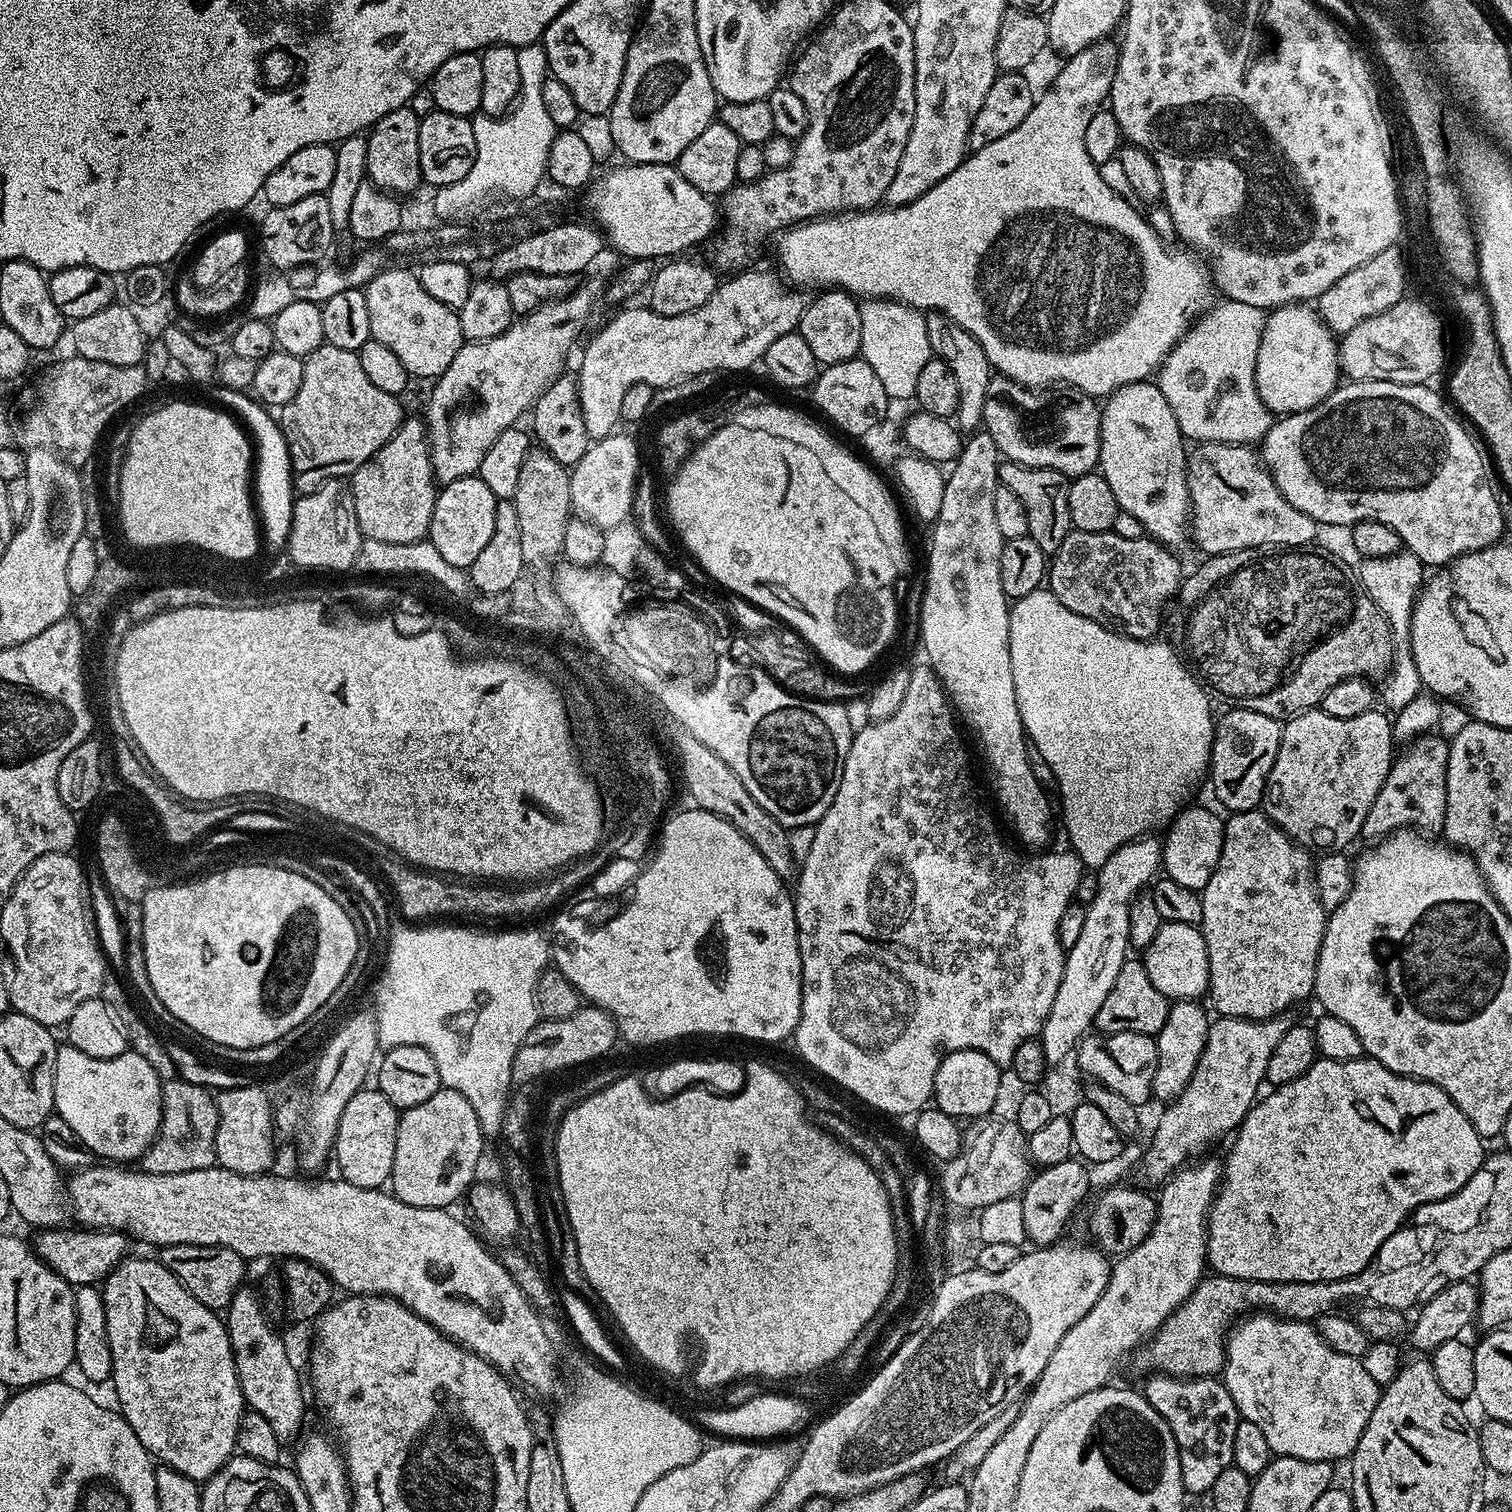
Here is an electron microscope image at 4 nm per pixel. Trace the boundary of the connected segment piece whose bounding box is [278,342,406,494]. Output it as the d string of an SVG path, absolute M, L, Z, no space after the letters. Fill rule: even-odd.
M326 342L309 356L303 357L303 361L302 386L298 386L298 394L294 394L294 398L290 398L290 402L286 402L278 412L279 426L289 447L293 486L300 494L313 492L330 480L347 477L350 470L355 470L359 464L382 450L382 446L390 442L400 423L406 419L406 411L399 404L401 401L386 394L386 390L378 390L378 386L370 382L370 377L362 371L362 362L357 353Z

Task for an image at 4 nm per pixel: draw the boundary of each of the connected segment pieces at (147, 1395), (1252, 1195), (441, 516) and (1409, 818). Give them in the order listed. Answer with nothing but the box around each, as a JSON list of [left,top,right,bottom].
[[102,1256,246,1482],[1206,1055,1486,1284],[427,475,496,570],[1360,734,1449,842]]

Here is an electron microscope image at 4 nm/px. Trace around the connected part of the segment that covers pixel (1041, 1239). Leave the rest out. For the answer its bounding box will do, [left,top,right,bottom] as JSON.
[1019,1158,1089,1245]

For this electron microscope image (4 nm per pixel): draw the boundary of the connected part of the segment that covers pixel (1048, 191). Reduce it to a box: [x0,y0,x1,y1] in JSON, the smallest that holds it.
[775,38,1214,398]

